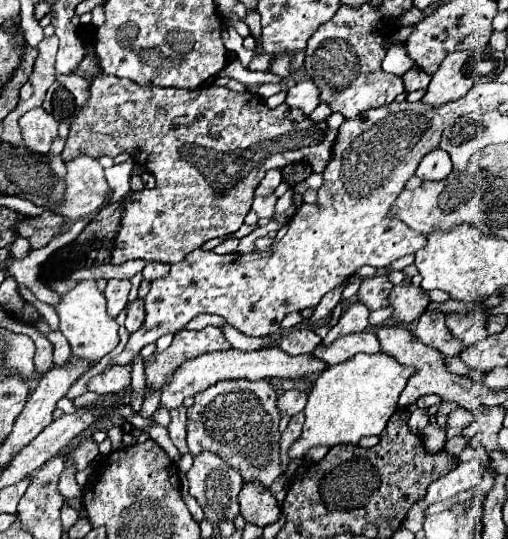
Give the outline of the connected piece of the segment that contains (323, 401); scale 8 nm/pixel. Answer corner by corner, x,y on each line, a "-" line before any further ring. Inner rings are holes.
359,353
353,359
327,367
315,379
315,385
303,409
303,433
289,447
287,455
291,459
303,459
307,451
317,445
357,445
363,437
379,435
385,429
389,417
397,411
397,399
413,373
413,367
405,367
385,353

